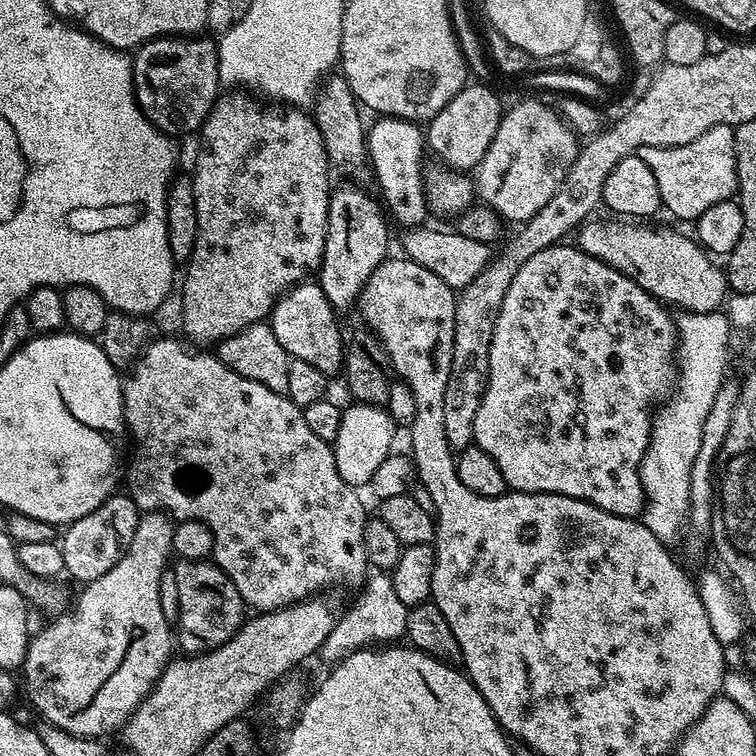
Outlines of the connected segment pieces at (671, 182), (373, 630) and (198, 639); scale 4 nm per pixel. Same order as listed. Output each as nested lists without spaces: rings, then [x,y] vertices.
[[[723,124],[706,130],[694,142],[686,146],[663,148],[662,146],[642,146],[639,156],[646,166],[650,166],[658,181],[660,203],[669,208],[680,220],[694,222],[710,206],[736,196],[736,155],[734,154],[733,125]]]
[[[373,573],[357,593],[358,598],[352,606],[337,619],[336,624],[331,628],[326,641],[320,647],[318,658],[327,666],[335,666],[348,656],[349,652],[359,651],[365,646],[379,642],[396,642],[404,636],[406,630],[406,618],[408,607],[404,602],[399,601],[395,593],[391,575],[387,573]]]
[[[211,559],[181,560],[174,564],[178,582],[178,648],[184,654],[209,652],[222,646],[233,636],[246,619],[246,605],[238,586]]]

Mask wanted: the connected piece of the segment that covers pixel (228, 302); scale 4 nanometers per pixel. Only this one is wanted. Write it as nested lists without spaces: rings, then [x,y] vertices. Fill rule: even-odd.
[[[228,90],[219,97],[216,105],[210,110],[210,114],[204,119],[202,135],[204,135],[204,149],[200,152],[200,157],[196,160],[196,172],[191,173],[192,185],[194,186],[194,202],[198,205],[198,238],[194,242],[191,260],[187,261],[188,277],[184,280],[182,295],[185,304],[185,322],[183,335],[189,341],[200,346],[212,346],[217,342],[233,336],[235,332],[240,332],[246,326],[259,324],[267,321],[272,314],[272,307],[276,301],[288,291],[295,288],[297,284],[305,279],[307,272],[315,273],[322,262],[324,253],[324,243],[328,233],[328,198],[330,187],[328,188],[328,172],[330,165],[324,136],[320,132],[320,127],[316,125],[315,119],[308,116],[303,107],[281,106],[276,102],[260,102],[255,104],[251,100],[251,95],[240,90]]]

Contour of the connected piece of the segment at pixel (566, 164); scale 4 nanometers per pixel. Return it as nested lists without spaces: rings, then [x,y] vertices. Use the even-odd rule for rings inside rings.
[[[524,100],[500,117],[498,134],[474,172],[479,199],[505,221],[529,220],[558,190],[578,151],[578,137],[555,107],[540,100]]]

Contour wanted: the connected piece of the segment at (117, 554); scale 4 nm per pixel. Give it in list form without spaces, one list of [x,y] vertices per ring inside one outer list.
[[[113,494],[106,502],[102,502],[102,506],[90,510],[90,514],[67,525],[59,541],[64,559],[64,572],[80,580],[79,582],[102,578],[102,574],[106,574],[106,570],[110,570],[110,566],[114,566],[130,546],[130,538],[134,538],[134,530],[138,526],[140,517],[141,513],[131,496]]]

